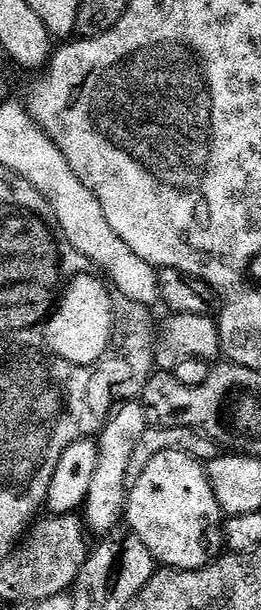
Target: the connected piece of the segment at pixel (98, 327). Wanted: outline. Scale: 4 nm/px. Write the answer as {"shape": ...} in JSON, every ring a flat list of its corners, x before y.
{"shape":[[76,276,68,289,66,287,63,290,57,308,53,310,44,327,45,344,49,352,75,365,86,366,96,362,111,346,114,297,111,288,99,276,96,277]]}

